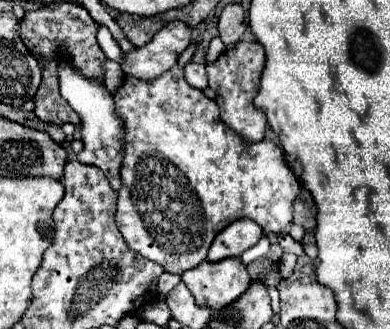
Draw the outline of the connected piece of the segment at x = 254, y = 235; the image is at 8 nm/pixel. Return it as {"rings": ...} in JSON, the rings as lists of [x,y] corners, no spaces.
{"rings":[[[248,218],[244,220],[236,220],[232,222],[232,226],[228,226],[228,230],[222,230],[216,236],[216,242],[212,242],[210,252],[208,252],[208,262],[220,262],[224,258],[234,258],[240,256],[244,250],[252,248],[262,236],[260,226],[256,226],[256,222],[248,222]]]}

